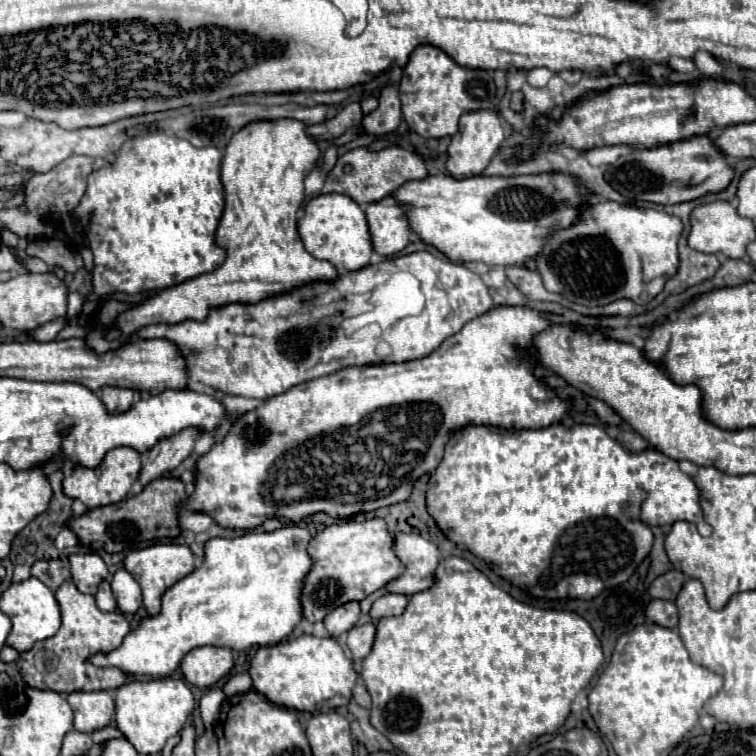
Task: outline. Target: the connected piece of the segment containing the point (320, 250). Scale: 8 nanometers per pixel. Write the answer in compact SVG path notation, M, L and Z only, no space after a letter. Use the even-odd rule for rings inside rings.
M320 194L312 198L304 210L304 216L298 220L298 232L312 256L328 260L336 266L338 272L362 270L370 264L374 252L368 220L358 202L342 194Z

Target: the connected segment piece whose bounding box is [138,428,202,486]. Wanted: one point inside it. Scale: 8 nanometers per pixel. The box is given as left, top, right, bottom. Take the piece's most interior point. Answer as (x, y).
(167, 454)

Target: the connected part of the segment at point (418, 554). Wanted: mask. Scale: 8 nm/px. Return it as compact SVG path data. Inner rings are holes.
M396 532L396 552L398 558L406 564L406 572L398 580L386 584L386 588L366 596L366 600L360 602L362 614L368 614L374 600L378 600L384 592L402 592L406 596L412 596L416 592L428 590L434 584L434 572L440 562L440 550L432 540L426 540L420 534Z

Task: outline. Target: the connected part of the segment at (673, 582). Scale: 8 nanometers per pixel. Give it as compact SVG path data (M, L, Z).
M668 570L668 572L660 574L658 578L654 578L654 582L650 584L648 592L650 592L652 598L674 600L684 582L686 582L686 576L684 576L682 572L678 572L678 570Z

